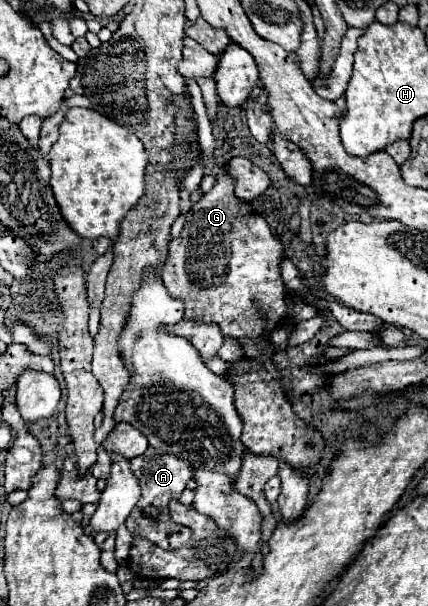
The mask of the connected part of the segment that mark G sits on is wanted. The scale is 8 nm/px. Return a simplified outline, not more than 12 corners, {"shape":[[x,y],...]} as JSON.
{"shape":[[229,165],[169,243],[183,319],[257,339],[287,319],[285,247]]}

